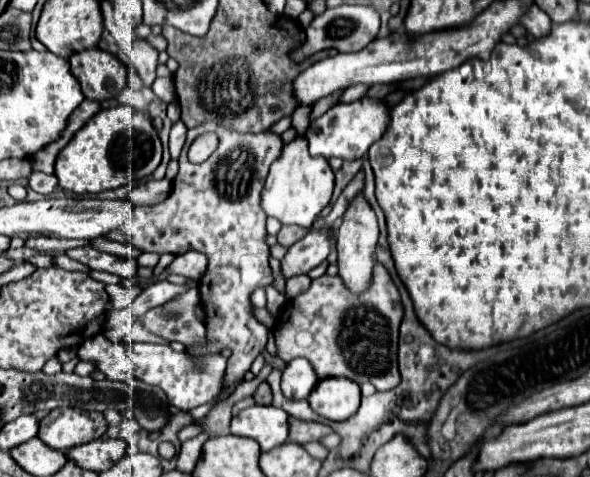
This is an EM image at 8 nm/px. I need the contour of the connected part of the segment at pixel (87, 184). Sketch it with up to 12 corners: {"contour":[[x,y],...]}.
{"contour":[[132,106],[94,114],[60,150],[64,190],[98,194],[162,160]]}

